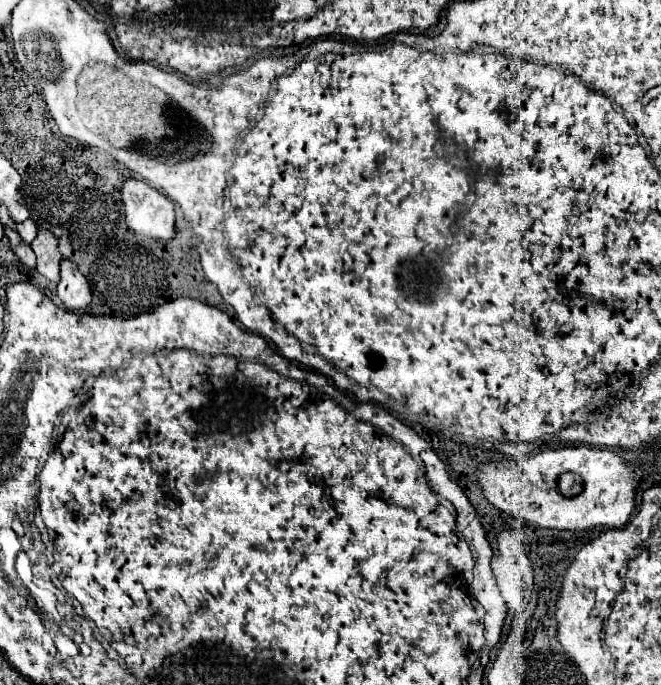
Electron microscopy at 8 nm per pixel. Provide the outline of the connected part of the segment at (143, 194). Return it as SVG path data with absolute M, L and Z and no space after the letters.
M127 180L121 188L127 226L155 242L169 242L175 236L173 202L143 180Z

